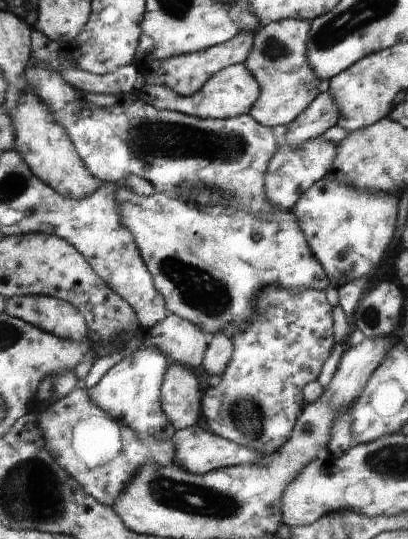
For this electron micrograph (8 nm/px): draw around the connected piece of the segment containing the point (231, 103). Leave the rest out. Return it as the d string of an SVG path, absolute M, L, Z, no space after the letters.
M245 63L223 68L216 75L213 75L200 91L192 96L180 96L180 94L176 94L171 88L169 89L166 86L160 85L145 84L142 90L140 90L140 98L148 104L154 105L154 108L214 120L234 118L235 116L248 114L260 96L260 85Z

